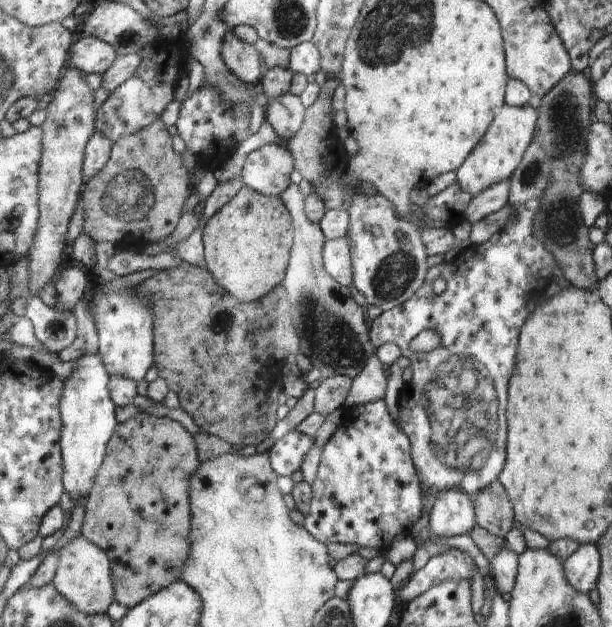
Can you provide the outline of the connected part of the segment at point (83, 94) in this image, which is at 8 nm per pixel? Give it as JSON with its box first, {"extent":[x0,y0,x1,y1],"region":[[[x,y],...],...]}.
{"extent":[29,65,96,296],"region":[[[69,65],[62,76],[60,86],[55,92],[50,106],[47,108],[47,119],[42,124],[44,129],[44,159],[40,171],[40,204],[42,207],[42,228],[36,239],[36,246],[29,255],[31,270],[31,295],[39,296],[40,290],[48,286],[55,274],[57,268],[63,262],[63,252],[67,252],[67,232],[69,232],[69,224],[71,218],[77,210],[77,204],[81,200],[81,166],[84,166],[86,156],[86,148],[91,140],[93,140],[96,130],[96,99],[94,91],[87,86],[86,75],[81,69]]]}

